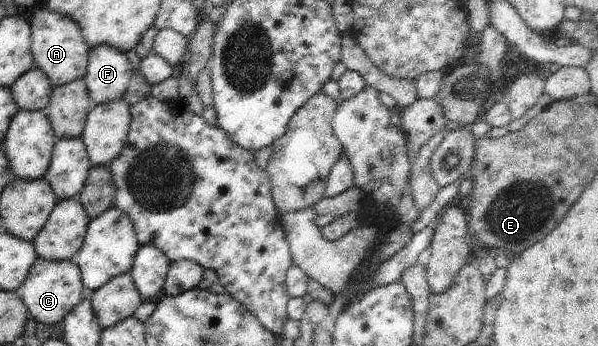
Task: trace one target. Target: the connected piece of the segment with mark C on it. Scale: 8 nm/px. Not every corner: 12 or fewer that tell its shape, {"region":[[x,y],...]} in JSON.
{"region":[[39,257],[16,292],[59,327],[88,293],[72,261]]}

